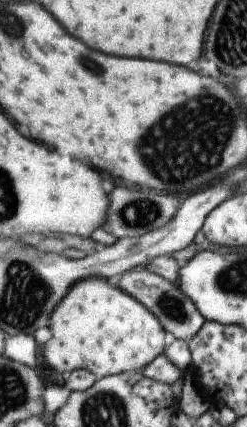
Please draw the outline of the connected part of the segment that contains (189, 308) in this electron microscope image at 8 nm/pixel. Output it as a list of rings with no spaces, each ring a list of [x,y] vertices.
[[[134,268],[127,271],[118,281],[118,287],[143,303],[154,315],[158,316],[171,339],[192,341],[206,325],[207,319],[198,311],[196,304],[184,295],[176,282],[169,281],[146,269]]]

